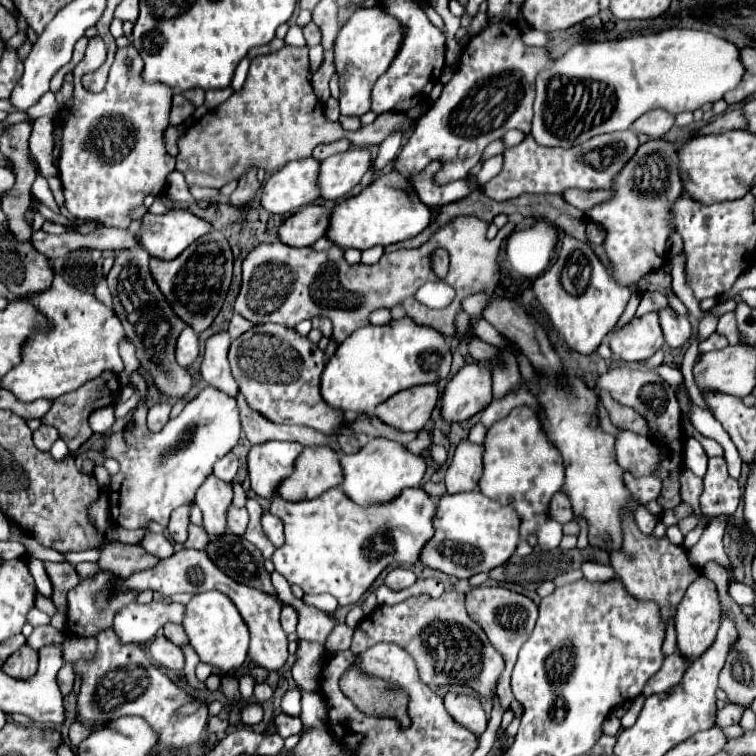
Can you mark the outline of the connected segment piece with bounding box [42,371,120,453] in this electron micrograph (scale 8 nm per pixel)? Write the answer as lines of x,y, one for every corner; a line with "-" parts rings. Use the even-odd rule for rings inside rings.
106,371
106,373
102,373
102,377
94,379
92,383
82,385
82,389
54,399
54,405
52,405
52,409
42,417
42,423
44,423
44,425
50,425
50,427
56,427
58,433
60,433
60,439
62,439
62,441
68,445
68,449
74,453
74,451
80,447
80,435
82,435
82,437
90,437
88,415
90,415
92,411
100,409
100,407
114,405
116,399
118,399
118,393
120,393
120,379
118,379
118,375

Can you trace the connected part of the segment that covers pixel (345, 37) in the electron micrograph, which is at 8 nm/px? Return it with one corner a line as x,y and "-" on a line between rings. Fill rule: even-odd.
382,7
358,9
350,15
350,19
342,25
336,39
336,71
340,73
340,115
362,117
370,111
370,91
374,81
386,73
390,61
394,61
394,53
398,53
398,45
402,45
400,21
390,17

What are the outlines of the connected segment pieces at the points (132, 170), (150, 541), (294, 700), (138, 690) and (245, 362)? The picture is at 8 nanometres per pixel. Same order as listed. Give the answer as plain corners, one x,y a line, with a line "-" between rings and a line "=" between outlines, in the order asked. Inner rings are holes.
96,37
90,39
86,57
74,69
74,101
70,107
60,109
62,125
62,145
58,159
58,177
62,179
64,189
64,207
76,219
96,219
102,225
128,229
132,223
132,211
144,203
144,197
158,197
166,191
166,177
175,170
176,159
168,157
164,147
164,129
168,127
168,113
172,105
174,91
168,85
146,83
142,81
142,57
134,45
118,47
108,83
100,95
86,93
80,79
84,73
96,71
102,61
94,59
-
124,59
132,59
132,69
126,69
=
150,533
148,537
144,537
144,541
140,543
148,553
160,557
160,559
166,559
166,557
172,557
174,555
174,547
172,543
164,537
164,535
154,535
=
290,689
284,699
282,699
282,711
286,711
288,715
300,715
300,691
298,689
=
112,629
98,633
98,653
90,661
74,663
74,671
82,675
82,687
78,695
78,713
76,721
70,725
68,739
72,747
78,747
86,739
86,725
106,725
124,715
144,717
150,727
160,735
160,745
156,751
180,750
199,740
208,719
208,707
204,705
198,713
178,719
174,713
180,705
194,701
188,693
178,689
162,669
154,667
150,657
138,645
120,645
=
274,323
254,325
230,345
228,361
232,375
250,409
278,425
310,425
326,435
338,435
348,419
342,411
330,409
320,395
320,377
326,365
324,351
294,329

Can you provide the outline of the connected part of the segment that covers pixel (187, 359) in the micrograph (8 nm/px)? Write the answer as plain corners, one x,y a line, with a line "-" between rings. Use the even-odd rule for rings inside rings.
188,325
182,329
178,341
176,341
176,361
182,367
188,367
190,363
194,363
194,359
198,357
200,351
200,343
198,343
198,333
194,333
194,329
190,329

